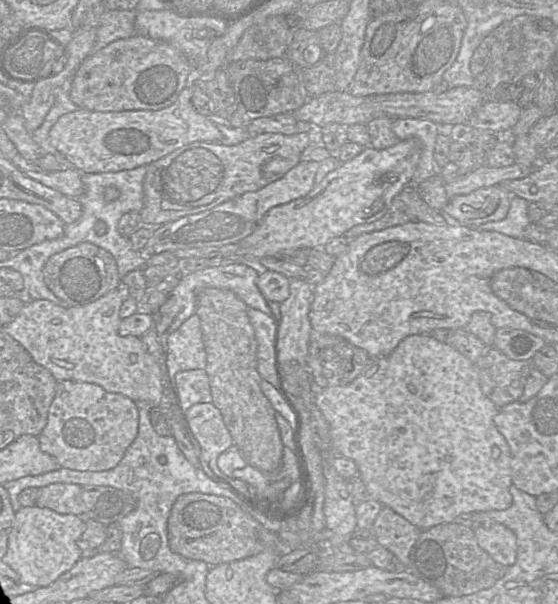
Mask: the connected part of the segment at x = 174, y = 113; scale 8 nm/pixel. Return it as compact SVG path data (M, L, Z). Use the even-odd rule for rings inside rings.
M192 85L185 87L171 106L160 110L129 110L121 112L99 112L78 108L62 115L49 132L50 143L81 173L106 173L135 169L194 143L219 143L221 133L214 117L199 114L192 104Z

